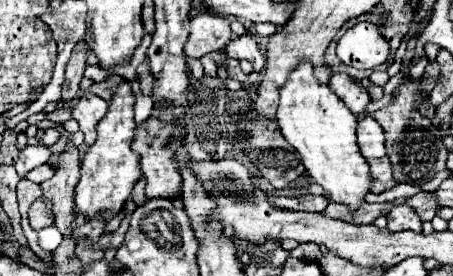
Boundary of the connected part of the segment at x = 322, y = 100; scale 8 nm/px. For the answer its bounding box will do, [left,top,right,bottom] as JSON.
[276,62,372,210]

